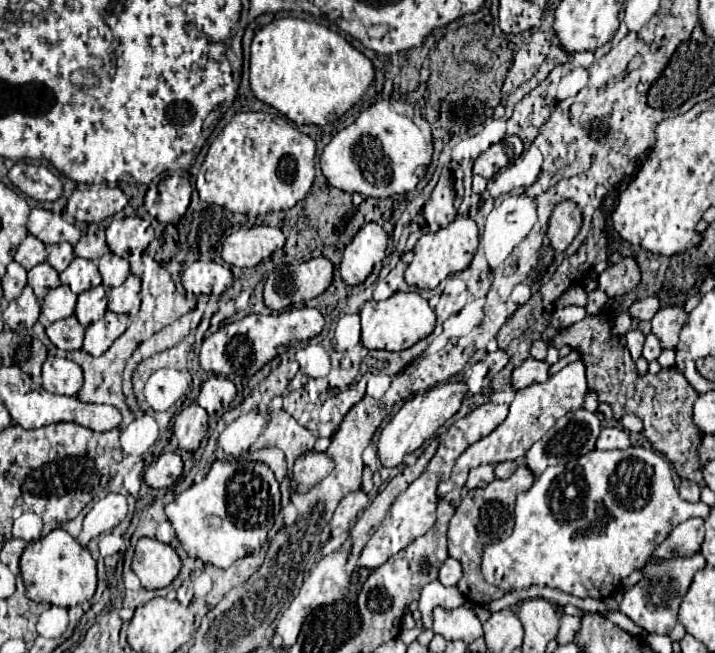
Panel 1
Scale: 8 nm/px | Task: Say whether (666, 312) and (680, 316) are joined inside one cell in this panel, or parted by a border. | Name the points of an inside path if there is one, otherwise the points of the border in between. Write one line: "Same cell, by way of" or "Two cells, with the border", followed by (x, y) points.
Same cell, by way of (680, 315)

